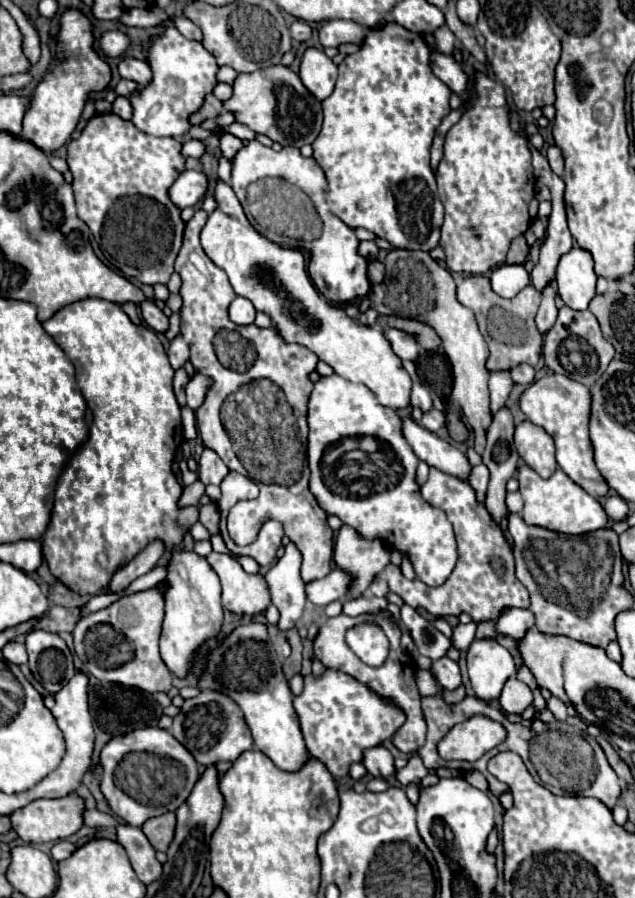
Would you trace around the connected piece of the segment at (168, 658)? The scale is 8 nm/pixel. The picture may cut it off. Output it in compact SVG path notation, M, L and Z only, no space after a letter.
M173 552L173 558L169 560L169 574L167 574L165 582L169 584L169 590L165 592L165 620L163 620L163 632L161 632L161 656L173 676L185 678L193 660L195 660L199 646L211 638L217 638L217 634L221 632L221 626L223 626L221 584L219 584L215 570L209 566L209 562L195 552Z

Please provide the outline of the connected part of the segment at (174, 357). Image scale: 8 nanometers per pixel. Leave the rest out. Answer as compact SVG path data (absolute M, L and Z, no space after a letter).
M175 336L175 338L169 342L167 356L169 356L169 362L171 362L171 366L173 366L175 370L181 368L181 366L189 360L189 344L187 344L181 336Z

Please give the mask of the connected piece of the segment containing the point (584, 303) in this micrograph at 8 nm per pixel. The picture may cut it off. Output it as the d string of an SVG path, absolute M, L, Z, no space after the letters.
M577 244L561 256L557 264L559 296L573 310L585 310L595 296L597 274L593 270L593 256Z

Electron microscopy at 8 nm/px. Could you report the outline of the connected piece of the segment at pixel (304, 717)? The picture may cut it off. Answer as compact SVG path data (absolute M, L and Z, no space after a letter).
M325 670L325 674L319 678L305 676L305 690L301 696L293 698L293 704L295 704L295 712L299 716L305 744L307 744L311 756L321 760L327 766L327 770L333 774L335 780L347 776L349 766L353 762L361 762L363 750L367 750L371 746L379 746L383 740L391 738L405 722L405 712L395 702L385 700L375 690L371 690L369 686L365 686L363 682L355 680L353 676L349 676L341 670Z

